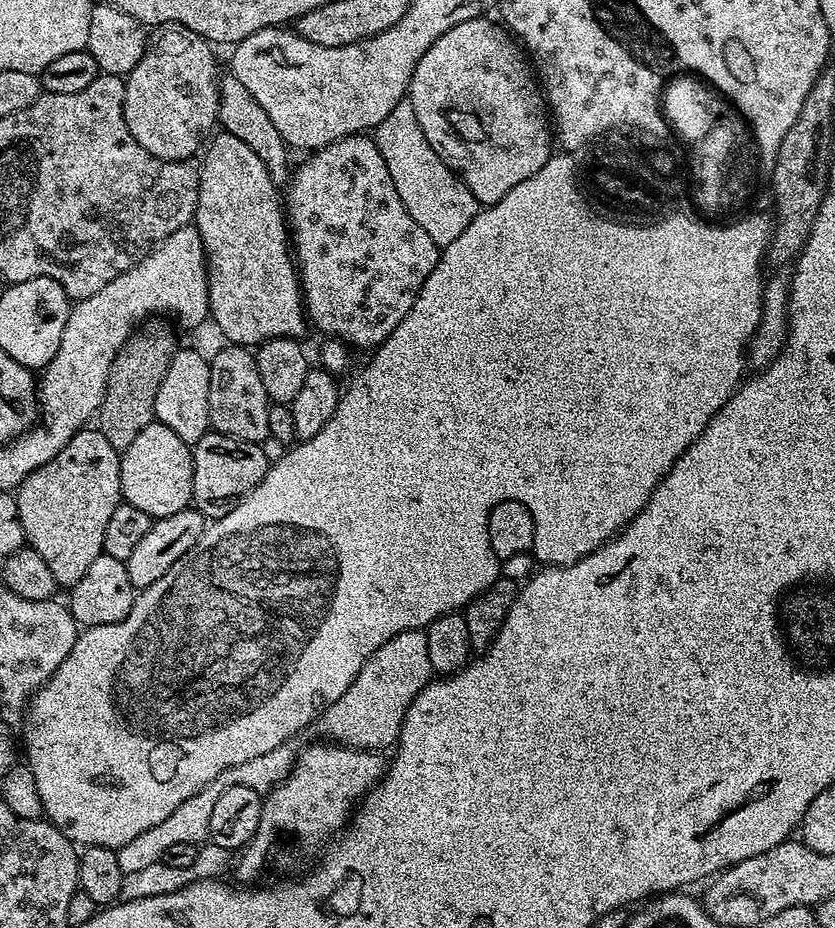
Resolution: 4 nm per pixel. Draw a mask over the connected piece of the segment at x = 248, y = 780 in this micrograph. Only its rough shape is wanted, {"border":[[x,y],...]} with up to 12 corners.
{"border":[[286,743],[227,768],[170,818],[116,849],[122,874],[160,862],[178,842],[207,841],[230,786],[271,792],[292,769]]}

